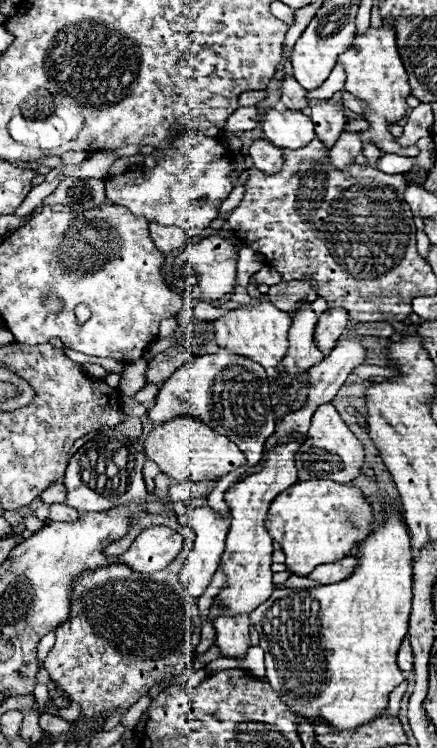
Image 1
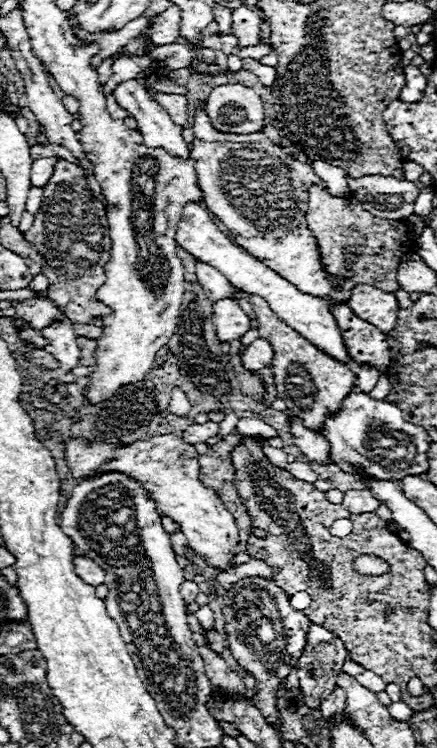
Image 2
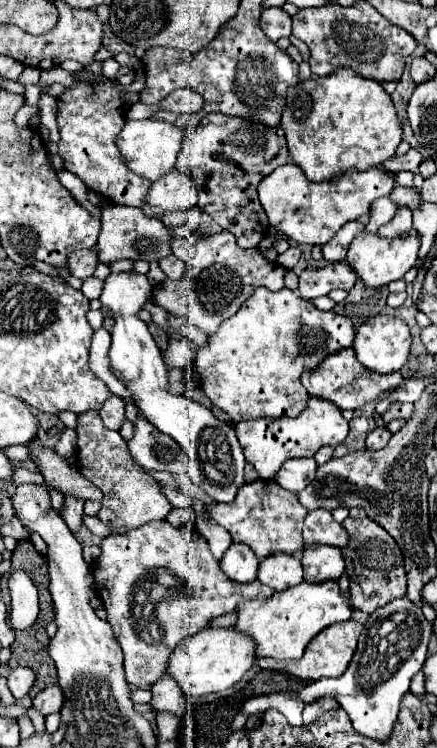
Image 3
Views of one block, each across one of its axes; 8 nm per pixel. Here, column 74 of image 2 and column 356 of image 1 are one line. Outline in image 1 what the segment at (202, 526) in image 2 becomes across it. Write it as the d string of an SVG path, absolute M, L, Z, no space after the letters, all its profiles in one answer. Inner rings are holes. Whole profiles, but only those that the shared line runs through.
M322 404L312 416L312 426L308 432L308 438L296 452L296 468L298 468L298 480L334 480L338 484L352 482L364 464L364 450L362 444L356 440L356 436L348 430L340 414L332 404Z

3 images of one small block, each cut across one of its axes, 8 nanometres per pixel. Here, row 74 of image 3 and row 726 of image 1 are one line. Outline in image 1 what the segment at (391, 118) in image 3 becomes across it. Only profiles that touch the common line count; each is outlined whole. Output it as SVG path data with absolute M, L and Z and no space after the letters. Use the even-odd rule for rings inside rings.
M388 510L386 522L378 530L374 530L362 544L358 544L358 548L362 550L358 554L360 564L358 564L356 572L348 580L336 582L332 586L318 586L318 588L308 588L308 590L276 588L272 592L272 596L250 614L254 626L256 626L258 634L260 634L260 648L264 650L266 678L268 678L270 686L276 692L282 694L282 702L288 704L288 708L296 716L302 716L308 722L314 722L316 718L324 718L326 724L330 724L338 732L354 730L354 728L358 728L358 724L368 724L374 716L382 716L382 712L386 712L386 708L388 708L390 692L406 680L404 672L396 664L396 652L398 652L398 648L400 648L400 644L402 644L402 640L406 638L406 632L408 632L408 616L410 616L410 602L412 602L412 550L410 550L408 528L406 528L404 522L400 522L400 518L392 510Z

